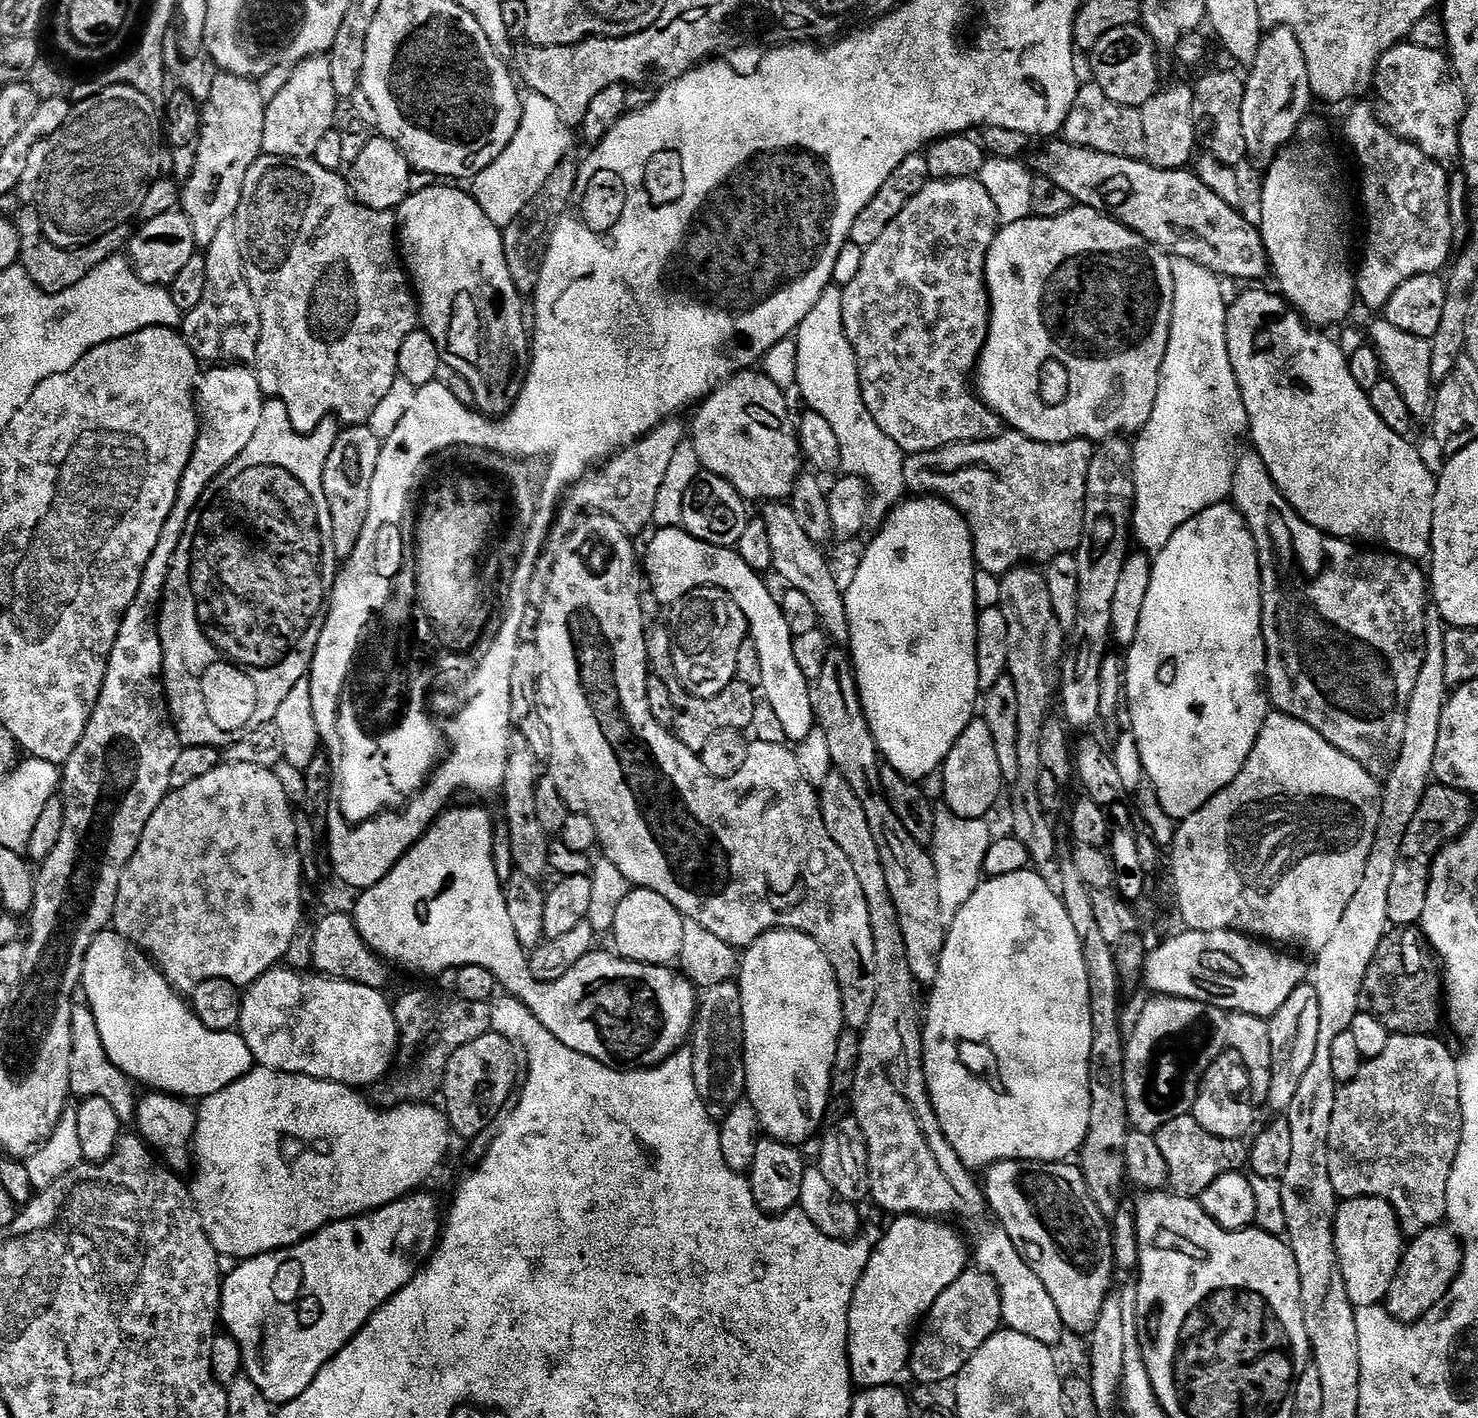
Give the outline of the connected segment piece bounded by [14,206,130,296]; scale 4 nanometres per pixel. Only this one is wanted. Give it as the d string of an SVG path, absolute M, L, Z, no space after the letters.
M30 206L30 208L22 209L18 214L15 213L14 219L20 239L19 267L24 268L26 274L30 274L32 281L43 292L49 292L52 296L70 290L70 286L82 282L82 278L86 278L88 272L109 260L111 256L117 255L130 239L129 229L121 226L89 239L87 241L89 244L79 252L76 248L59 248L54 241L44 237L44 232L40 229L42 217L36 206Z

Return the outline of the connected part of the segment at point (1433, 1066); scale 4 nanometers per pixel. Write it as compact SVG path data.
M1392 1034L1386 1042L1382 1054L1365 1059L1356 1072L1356 1077L1341 1083L1336 1089L1334 1114L1330 1118L1330 1134L1328 1135L1328 1169L1330 1182L1334 1186L1337 1197L1353 1200L1359 1196L1377 1196L1388 1200L1400 1219L1400 1231L1405 1237L1417 1236L1427 1228L1435 1228L1445 1223L1448 1211L1446 1210L1446 1186L1450 1182L1450 1170L1456 1161L1458 1146L1462 1138L1462 1106L1460 1105L1460 1065L1457 1057L1437 1037L1432 1034L1413 1036L1411 1034Z

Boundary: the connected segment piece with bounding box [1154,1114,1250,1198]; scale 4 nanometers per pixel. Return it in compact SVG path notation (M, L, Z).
M1191 1114L1160 1124L1157 1129L1154 1135L1158 1142L1158 1150L1162 1150L1162 1158L1166 1158L1171 1191L1181 1196L1199 1198L1206 1186L1214 1182L1214 1178L1227 1172L1239 1172L1247 1165L1250 1148L1244 1140L1218 1138L1202 1130L1202 1126L1198 1126Z

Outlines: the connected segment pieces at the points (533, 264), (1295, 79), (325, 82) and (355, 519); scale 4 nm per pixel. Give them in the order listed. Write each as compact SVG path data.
M572 158L558 162L558 166L554 166L554 174L546 178L546 186L542 186L542 190L538 190L538 194L534 194L526 206L522 206L522 214L518 214L514 222L503 225L506 266L510 270L510 278L514 278L514 286L521 294L535 293L552 230L558 217L568 210L577 171L577 161L572 161Z
M1281 27L1267 29L1261 35L1258 54L1247 72L1242 98L1242 134L1246 134L1247 159L1261 166L1267 166L1283 148L1293 143L1299 133L1300 123L1309 115L1308 107L1314 104L1306 54L1302 54L1302 46L1294 32Z
M327 55L311 56L295 65L282 90L265 105L263 153L288 159L311 159L323 134L330 132L335 125L336 104L338 97L332 86Z
M348 426L343 431L337 440L331 441L332 449L324 467L324 493L330 506L334 554L340 562L347 560L362 534L370 502L370 482L374 482L382 443L367 426Z

